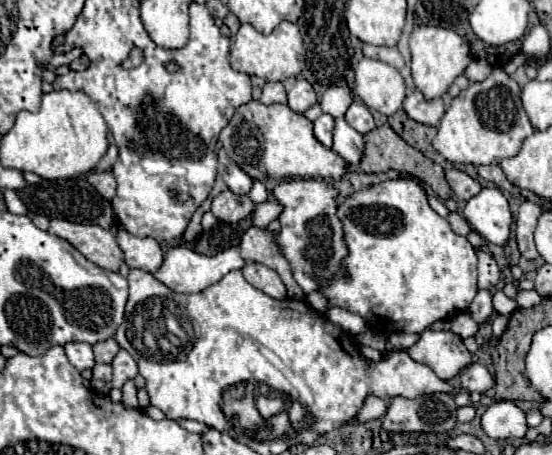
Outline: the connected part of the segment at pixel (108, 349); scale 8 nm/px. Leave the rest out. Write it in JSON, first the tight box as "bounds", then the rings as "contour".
{"bounds":[94,338,120,364],"contour":[[[114,338],[110,340],[102,340],[98,344],[94,344],[94,356],[96,356],[96,362],[104,362],[104,364],[110,364],[116,356],[116,352],[120,350],[118,342]]]}

